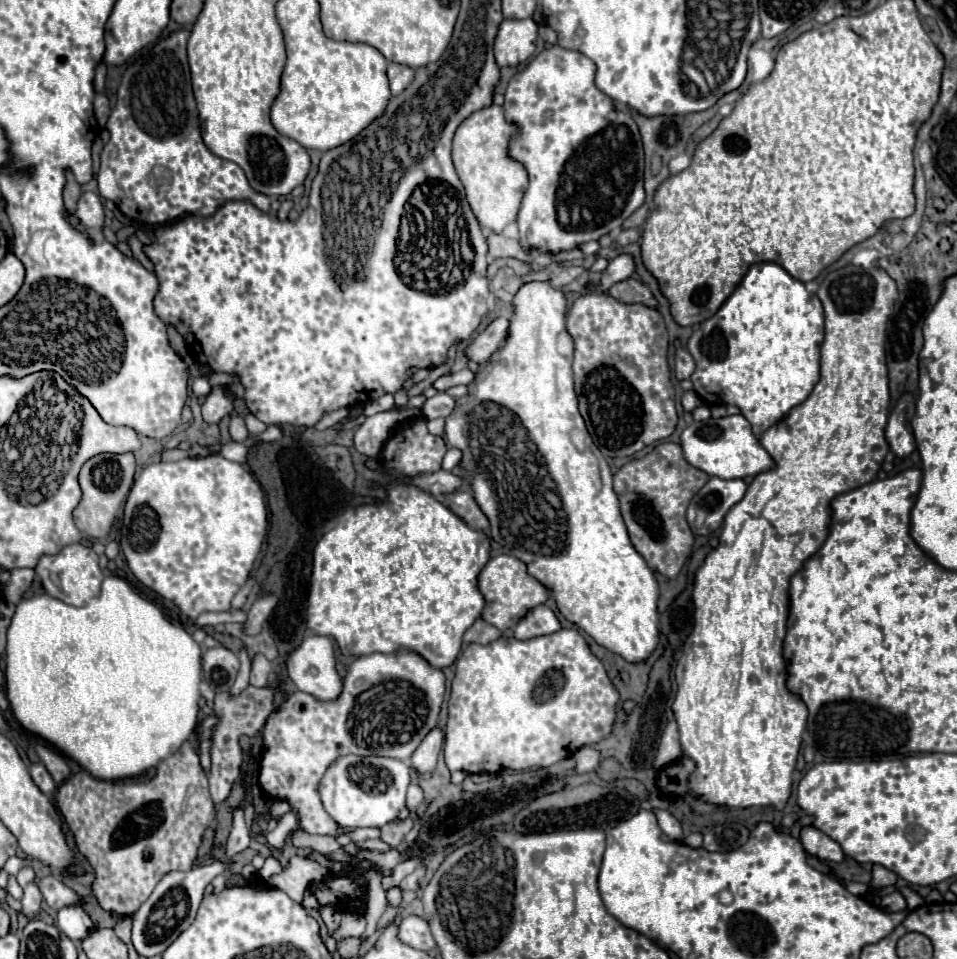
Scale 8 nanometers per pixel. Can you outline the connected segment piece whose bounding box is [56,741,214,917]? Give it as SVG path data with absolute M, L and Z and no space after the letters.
M186 741L176 753L168 755L158 767L156 767L156 777L152 777L150 781L142 783L142 781L102 781L102 779L94 779L88 771L78 771L74 773L70 779L66 779L66 783L62 783L58 787L58 793L56 793L56 805L74 837L74 843L76 843L76 849L82 857L86 857L86 861L92 865L94 869L94 883L92 883L92 895L96 897L96 901L100 903L100 907L104 911L110 911L114 915L132 915L152 893L152 889L158 885L158 881L170 873L170 871L188 871L194 861L196 861L196 853L198 853L198 847L200 847L200 841L202 841L202 835L206 831L206 827L214 821L214 803L210 799L210 791L208 791L208 779L206 779L206 773L200 765L200 759L192 747L190 741Z

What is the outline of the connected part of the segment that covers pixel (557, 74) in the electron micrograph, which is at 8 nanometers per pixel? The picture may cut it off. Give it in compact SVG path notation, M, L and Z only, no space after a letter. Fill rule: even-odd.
M552 45L550 49L544 49L542 53L538 53L530 63L528 67L524 67L520 73L516 73L510 83L508 83L508 89L504 93L504 109L506 109L506 119L516 123L520 133L510 141L510 157L516 159L516 161L522 161L528 175L530 175L530 185L524 193L524 199L522 199L522 205L520 205L520 211L518 211L518 227L520 227L520 243L524 249L538 249L540 253L546 253L546 251L560 251L560 249L576 249L580 243L586 243L586 241L598 241L602 235L610 233L612 229L620 227L642 203L644 203L644 185L642 185L642 173L644 173L644 151L642 151L642 139L640 139L640 133L638 133L638 125L636 121L632 119L630 113L626 111L620 111L614 101L604 95L596 85L594 85L594 75L596 75L596 65L584 57L582 53L578 51L570 51L570 49L564 49L560 45Z

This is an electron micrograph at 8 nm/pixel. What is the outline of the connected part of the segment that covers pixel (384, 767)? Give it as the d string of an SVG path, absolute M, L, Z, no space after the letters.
M344 755L328 767L320 781L320 797L328 815L332 815L332 819L342 827L384 827L398 817L400 809L404 809L408 785L410 765L406 761L374 755Z

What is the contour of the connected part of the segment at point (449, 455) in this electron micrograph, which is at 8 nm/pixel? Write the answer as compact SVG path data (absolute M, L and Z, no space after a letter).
M448 449L446 455L444 455L444 459L442 459L442 469L444 471L452 471L458 465L460 457L462 457L462 453L458 449Z

